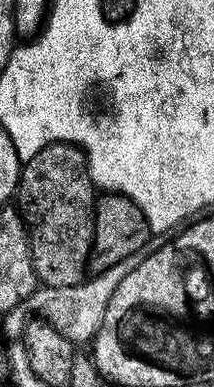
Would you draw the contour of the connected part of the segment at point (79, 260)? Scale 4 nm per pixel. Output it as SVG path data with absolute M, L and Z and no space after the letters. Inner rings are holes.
M50 143L22 164L17 188L17 210L27 224L35 278L42 286L60 287L83 282L89 271L91 246L95 236L97 188L91 180L87 154L75 143ZM47 193L47 209L63 209L63 219L71 221L30 221L31 195Z

